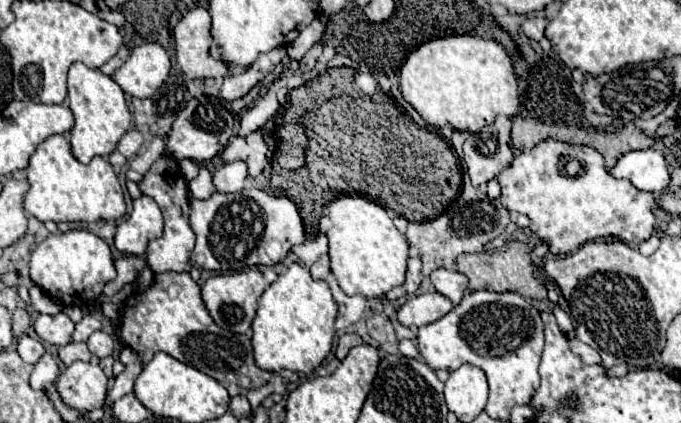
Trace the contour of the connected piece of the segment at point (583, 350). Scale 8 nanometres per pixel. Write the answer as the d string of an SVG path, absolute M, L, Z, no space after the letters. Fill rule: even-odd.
M573 338L569 341L570 349L574 351L575 354L580 356L583 362L588 365L599 364L601 361L599 353L596 349L592 349L589 345L586 345L577 338Z

